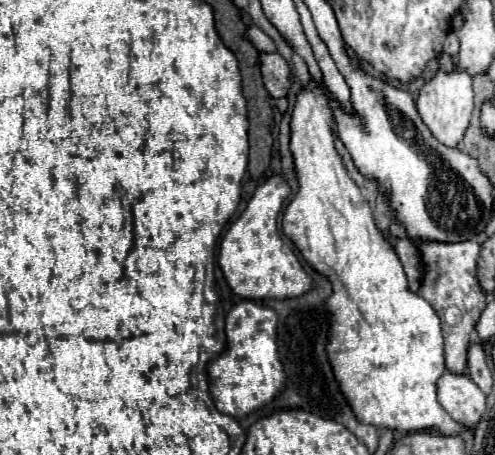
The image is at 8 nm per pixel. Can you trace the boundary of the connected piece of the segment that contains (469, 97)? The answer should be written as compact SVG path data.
M454 68L452 72L438 70L426 84L420 88L416 108L424 120L424 124L432 130L432 134L446 146L456 146L470 122L474 110L474 92L472 92L472 76L466 70Z

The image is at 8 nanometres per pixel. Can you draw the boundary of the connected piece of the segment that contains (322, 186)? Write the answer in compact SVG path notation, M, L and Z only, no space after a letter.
M310 82L310 86L298 94L290 128L290 150L294 154L300 190L284 212L282 230L298 246L304 260L332 282L334 292L326 302L328 312L332 314L330 342L326 350L340 390L348 398L356 418L364 424L398 432L430 430L446 436L464 432L464 428L446 414L436 398L436 382L446 372L440 318L424 298L408 292L406 274L398 254L380 236L370 206L364 204L360 188L348 176L342 158L334 150L334 118L326 96L316 82Z

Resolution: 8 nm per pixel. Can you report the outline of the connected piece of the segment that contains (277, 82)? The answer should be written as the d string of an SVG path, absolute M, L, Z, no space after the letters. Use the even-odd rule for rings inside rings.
M260 54L262 78L272 98L284 98L292 86L290 64L280 54Z

